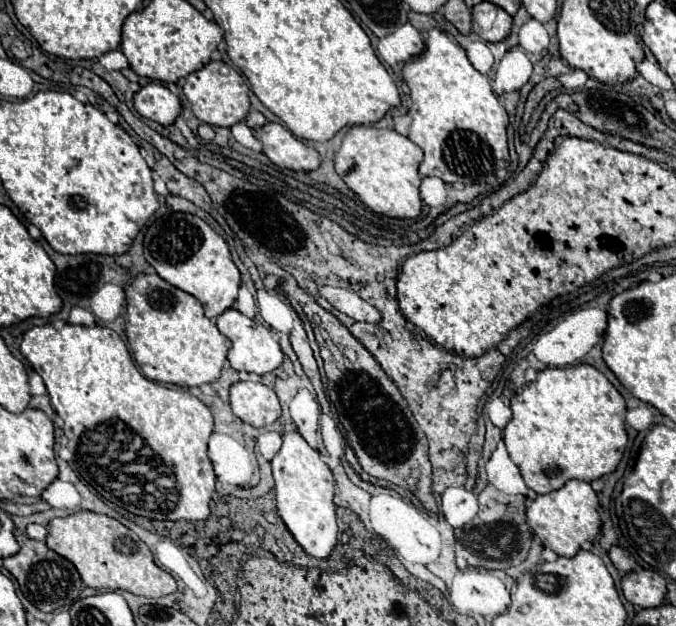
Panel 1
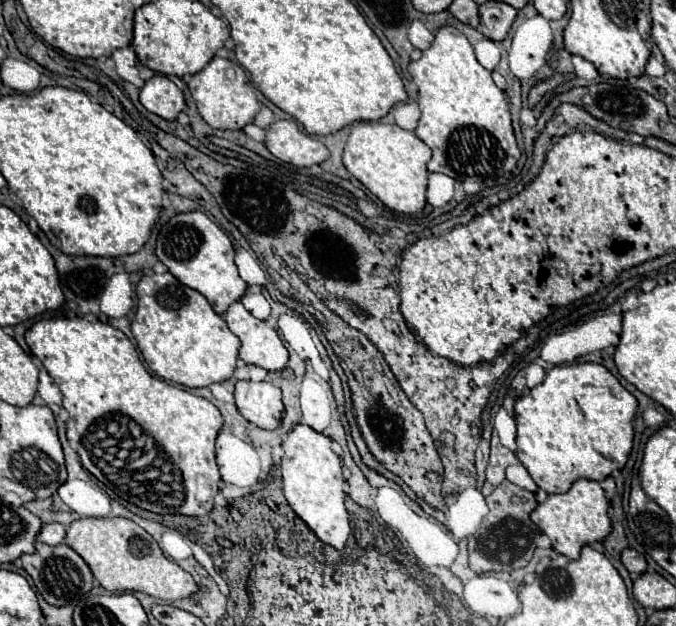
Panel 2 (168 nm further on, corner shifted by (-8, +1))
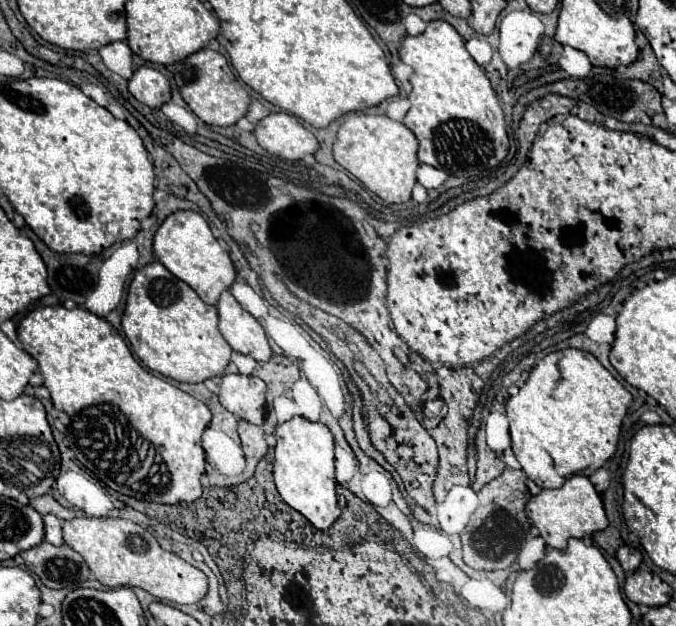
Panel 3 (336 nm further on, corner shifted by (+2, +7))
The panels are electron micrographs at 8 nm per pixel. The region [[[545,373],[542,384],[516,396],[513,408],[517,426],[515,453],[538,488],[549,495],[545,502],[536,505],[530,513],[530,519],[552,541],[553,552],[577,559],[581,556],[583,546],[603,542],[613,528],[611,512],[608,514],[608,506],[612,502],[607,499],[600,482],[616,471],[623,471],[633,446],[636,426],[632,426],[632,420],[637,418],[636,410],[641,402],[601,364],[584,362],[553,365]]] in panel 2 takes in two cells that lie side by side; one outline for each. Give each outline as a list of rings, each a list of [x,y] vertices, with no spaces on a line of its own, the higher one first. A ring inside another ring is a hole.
[[[584,362],[581,364],[569,363],[564,365],[553,365],[551,369],[545,373],[546,378],[544,378],[544,382],[542,382],[542,384],[536,386],[535,388],[529,389],[526,392],[523,392],[520,396],[516,396],[516,403],[514,404],[513,408],[513,415],[517,426],[517,448],[515,451],[516,458],[518,458],[519,463],[524,465],[524,468],[528,470],[528,474],[530,474],[532,480],[536,482],[538,488],[545,490],[548,495],[561,494],[568,492],[572,484],[574,484],[574,482],[576,482],[578,479],[594,480],[600,483],[601,480],[608,478],[616,471],[623,471],[633,446],[632,441],[634,438],[636,426],[632,426],[632,420],[637,418],[638,415],[636,410],[641,405],[641,402],[638,401],[634,395],[630,394],[630,392],[624,388],[620,382],[618,382],[618,378],[613,376],[610,371],[608,371],[607,368],[601,364]]]
[[[578,479],[568,492],[549,494],[545,502],[536,505],[535,510],[530,513],[530,519],[534,521],[539,531],[552,541],[553,552],[563,554],[570,559],[577,559],[581,556],[583,546],[597,541],[603,542],[610,534],[613,528],[611,512],[608,514],[610,504],[612,502],[607,499],[599,482]]]

